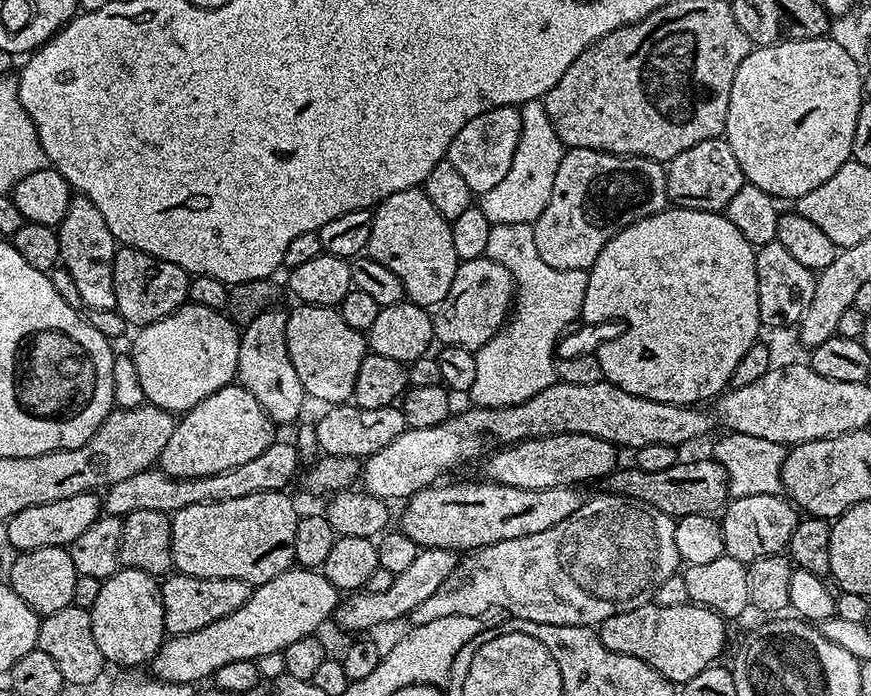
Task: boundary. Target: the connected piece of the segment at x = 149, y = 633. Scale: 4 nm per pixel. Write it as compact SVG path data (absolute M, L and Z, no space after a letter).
M121 567L101 583L98 598L90 611L94 642L98 642L98 650L102 650L109 665L121 664L124 668L147 665L166 639L160 584L149 572Z

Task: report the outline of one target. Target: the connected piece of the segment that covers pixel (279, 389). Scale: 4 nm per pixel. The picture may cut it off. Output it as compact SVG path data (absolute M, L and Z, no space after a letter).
M273 310L266 314L258 314L254 322L243 325L238 346L238 366L236 380L243 388L250 390L262 406L273 425L295 425L301 419L300 411L305 398L302 378L298 378L298 370L290 362L290 350L286 346L286 322L288 312Z

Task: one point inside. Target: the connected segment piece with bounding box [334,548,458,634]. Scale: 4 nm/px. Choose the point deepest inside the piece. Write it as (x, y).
(362, 610)

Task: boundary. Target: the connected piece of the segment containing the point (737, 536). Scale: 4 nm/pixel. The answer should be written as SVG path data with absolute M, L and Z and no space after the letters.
M754 494L735 497L722 512L724 551L747 565L763 556L783 553L787 549L797 523L797 509L783 495Z

